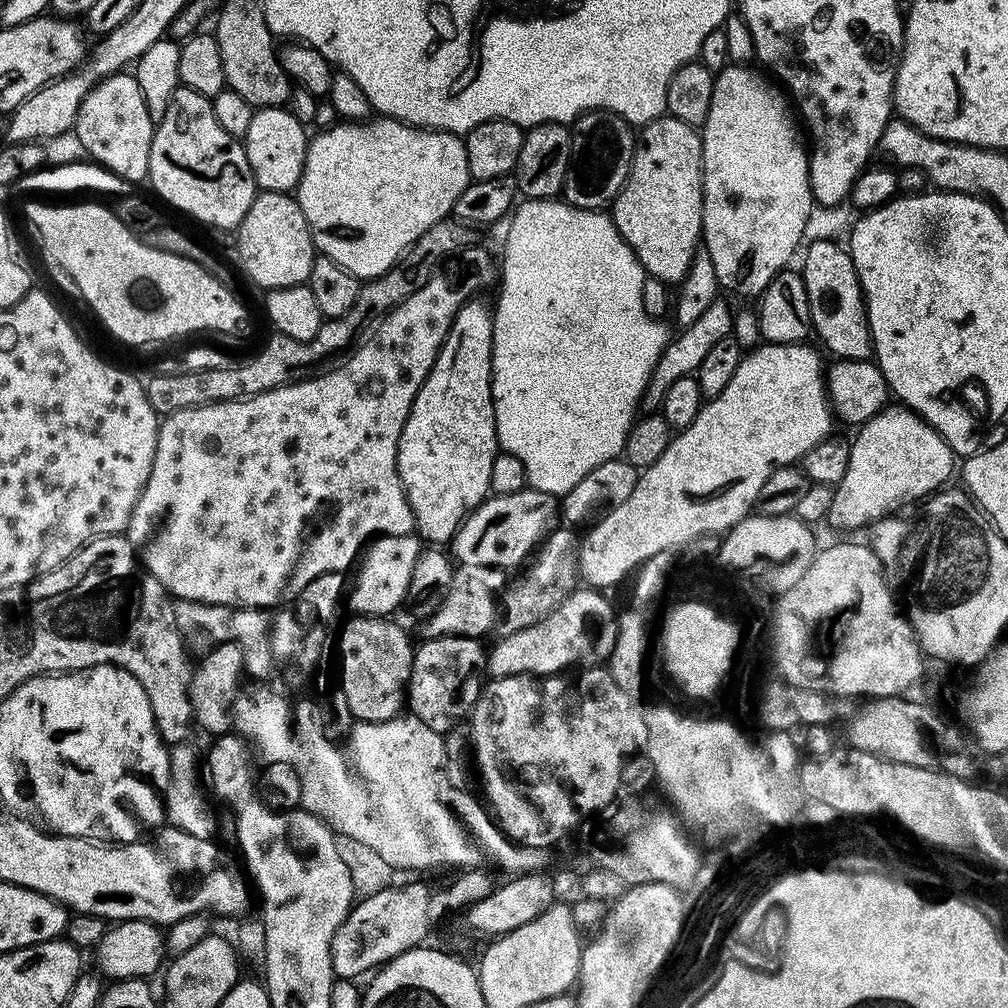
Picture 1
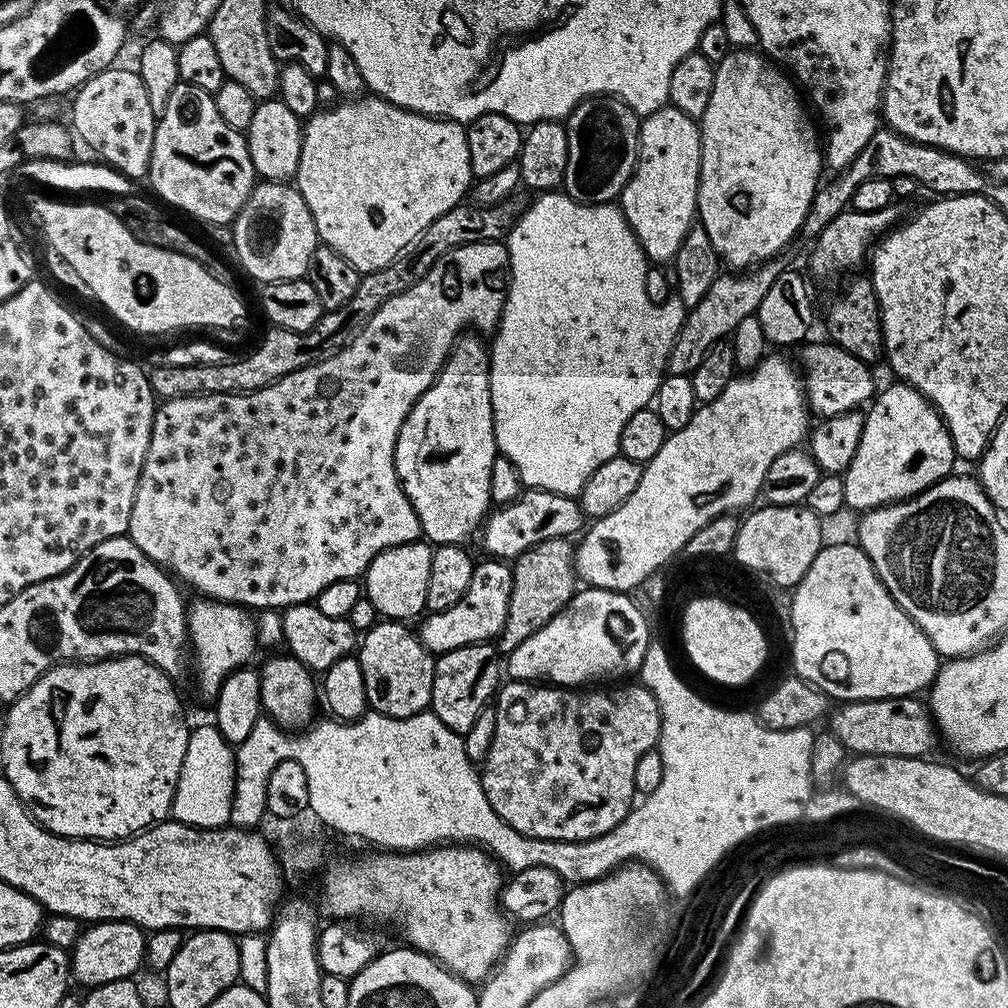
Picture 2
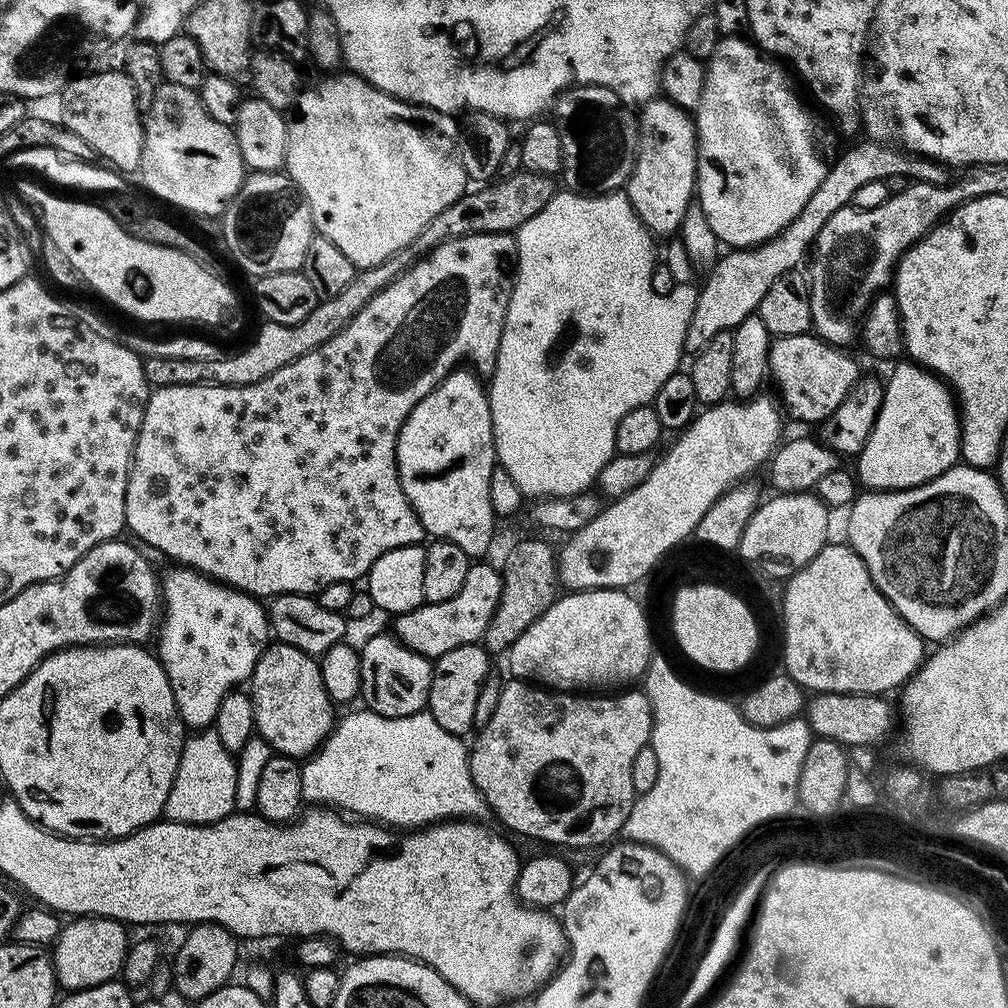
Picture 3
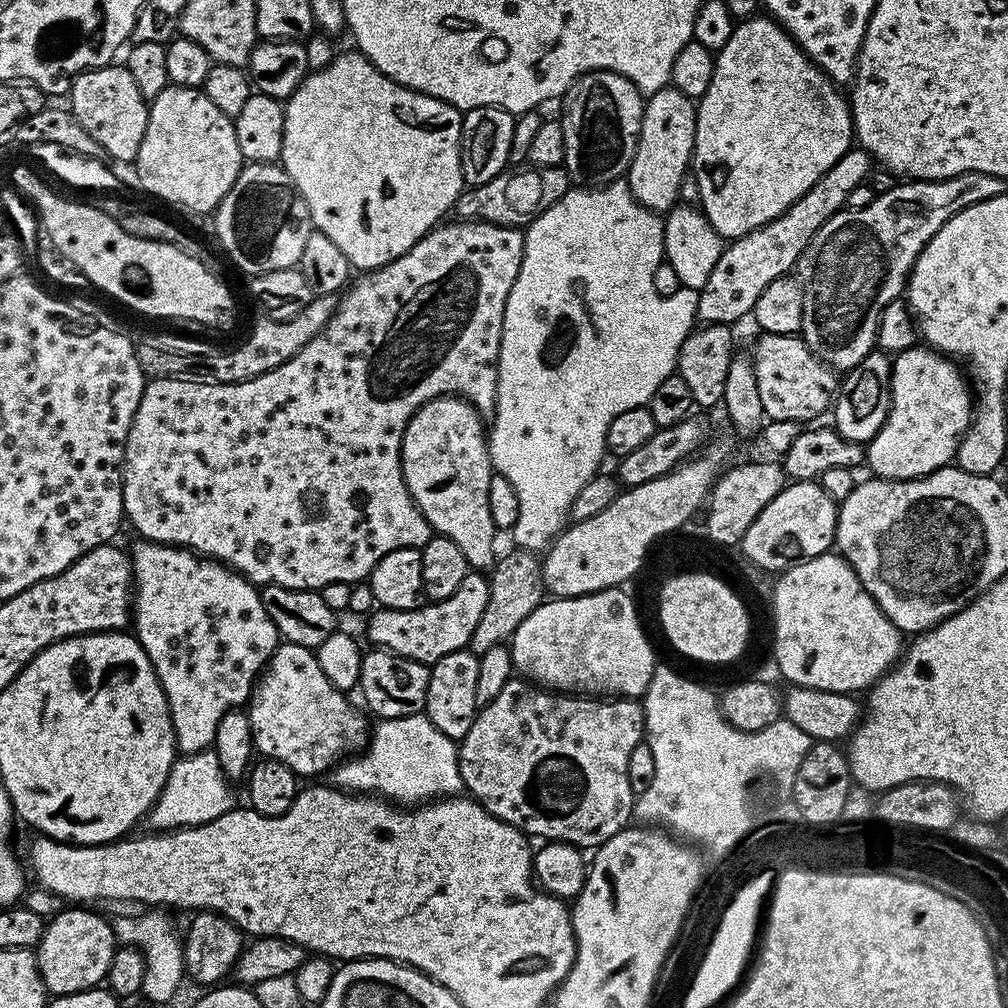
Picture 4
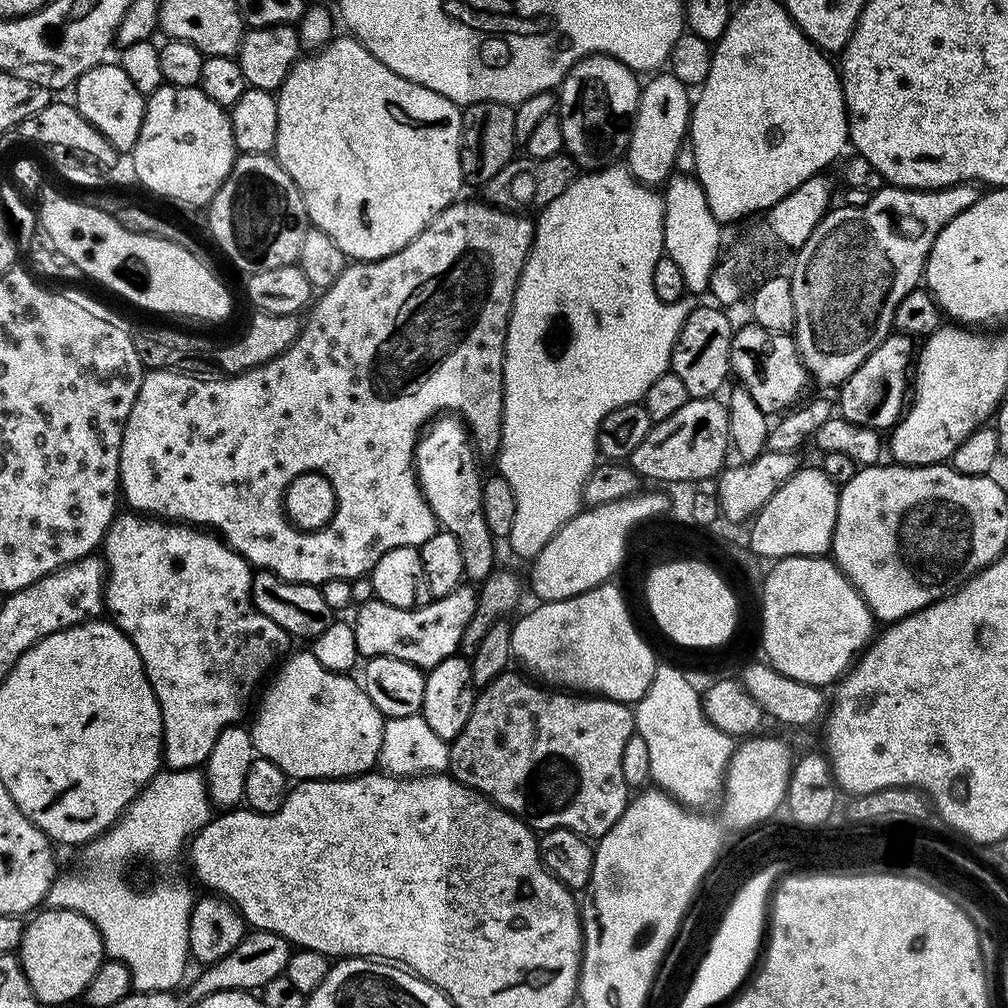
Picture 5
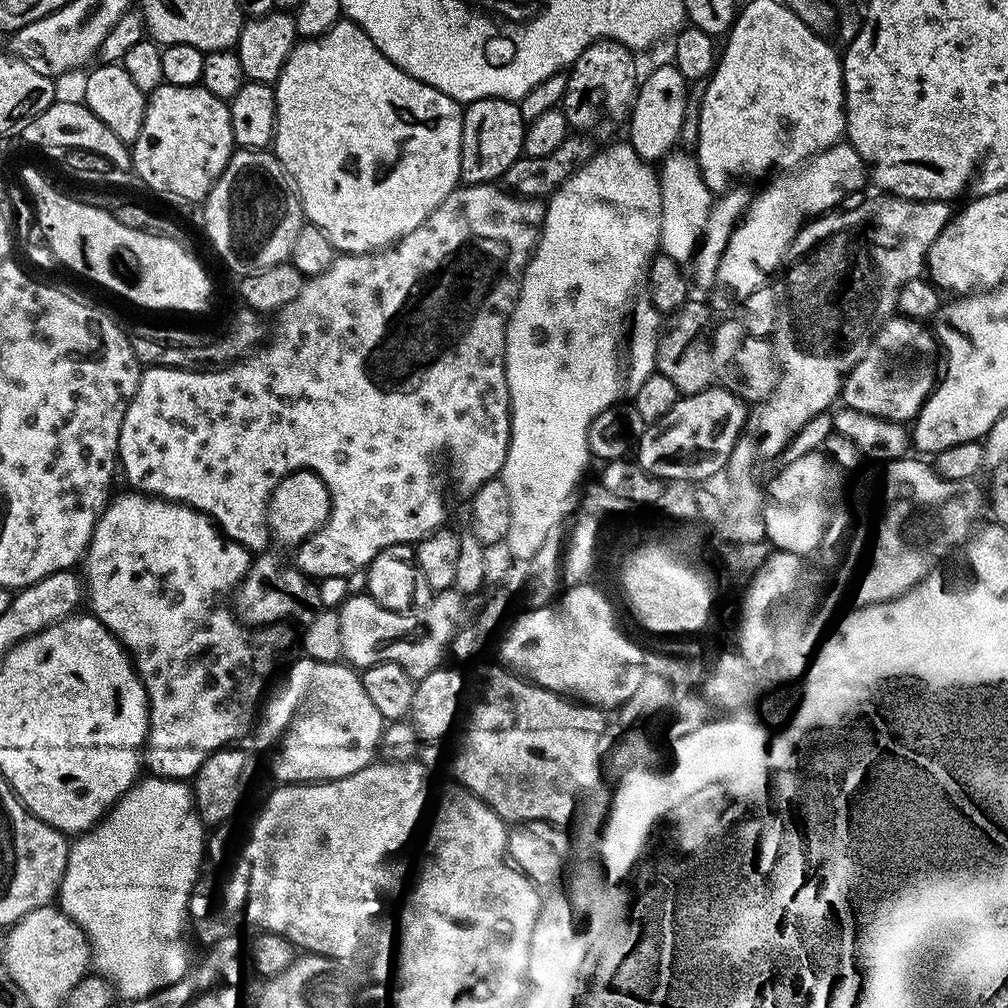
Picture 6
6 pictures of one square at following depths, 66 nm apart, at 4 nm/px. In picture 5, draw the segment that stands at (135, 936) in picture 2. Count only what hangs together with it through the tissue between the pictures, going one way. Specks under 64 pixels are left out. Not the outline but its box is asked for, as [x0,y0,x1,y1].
[18,906,106,1005]

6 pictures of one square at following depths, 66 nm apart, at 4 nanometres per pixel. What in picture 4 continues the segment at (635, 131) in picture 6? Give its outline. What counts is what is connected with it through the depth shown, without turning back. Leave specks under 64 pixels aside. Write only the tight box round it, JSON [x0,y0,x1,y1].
[626,86,696,214]

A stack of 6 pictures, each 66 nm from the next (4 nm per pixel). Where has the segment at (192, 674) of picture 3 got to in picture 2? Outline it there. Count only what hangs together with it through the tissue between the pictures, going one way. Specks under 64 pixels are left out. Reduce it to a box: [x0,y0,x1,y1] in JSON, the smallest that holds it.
[186,598,256,698]

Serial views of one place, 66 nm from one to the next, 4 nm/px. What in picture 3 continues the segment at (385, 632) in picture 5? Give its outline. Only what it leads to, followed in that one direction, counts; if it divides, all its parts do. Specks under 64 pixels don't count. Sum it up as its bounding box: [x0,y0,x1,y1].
[394,562,503,658]

